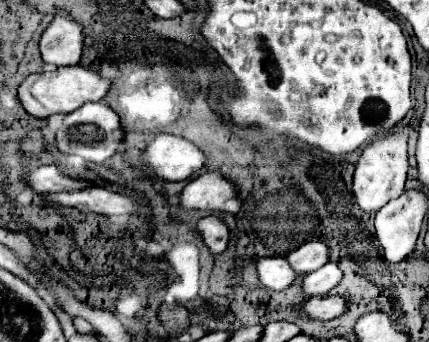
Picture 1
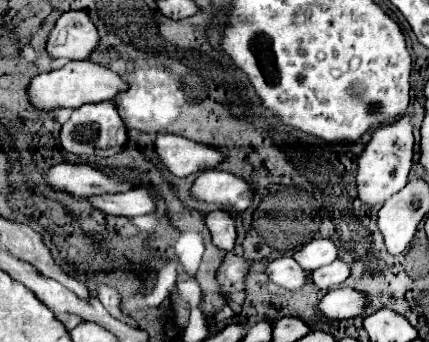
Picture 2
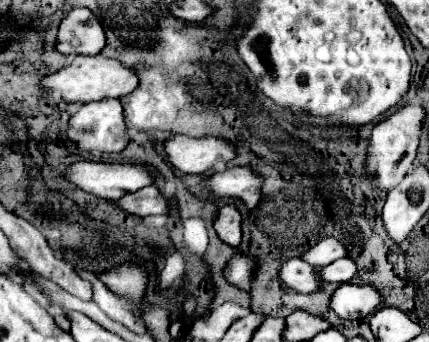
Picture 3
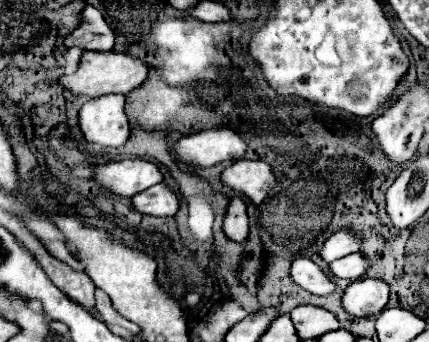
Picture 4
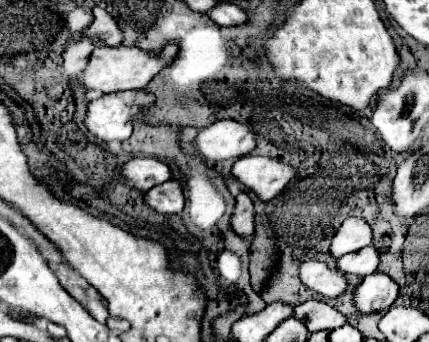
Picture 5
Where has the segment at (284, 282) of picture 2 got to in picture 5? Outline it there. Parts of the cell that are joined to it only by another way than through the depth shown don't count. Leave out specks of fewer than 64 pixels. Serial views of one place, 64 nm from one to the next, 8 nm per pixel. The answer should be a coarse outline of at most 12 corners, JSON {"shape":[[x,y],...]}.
{"shape":[[318,260],[300,266],[308,288],[336,298],[348,288],[344,272]]}

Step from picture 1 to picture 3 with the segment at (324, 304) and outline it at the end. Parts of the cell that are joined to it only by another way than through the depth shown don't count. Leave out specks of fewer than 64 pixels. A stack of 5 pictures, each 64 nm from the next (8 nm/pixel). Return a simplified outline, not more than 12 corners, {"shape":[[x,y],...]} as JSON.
{"shape":[[342,284],[332,296],[340,318],[366,318],[382,294],[368,284]]}

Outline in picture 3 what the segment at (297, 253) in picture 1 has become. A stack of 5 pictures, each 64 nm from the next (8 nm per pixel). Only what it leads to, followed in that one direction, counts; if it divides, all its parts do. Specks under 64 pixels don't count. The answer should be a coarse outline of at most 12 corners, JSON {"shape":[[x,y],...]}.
{"shape":[[338,238],[320,240],[302,256],[314,268],[348,256]]}

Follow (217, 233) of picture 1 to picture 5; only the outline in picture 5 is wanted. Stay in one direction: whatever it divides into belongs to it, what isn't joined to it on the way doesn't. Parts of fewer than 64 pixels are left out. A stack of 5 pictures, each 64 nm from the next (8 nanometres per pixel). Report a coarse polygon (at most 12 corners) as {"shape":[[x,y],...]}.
{"shape":[[246,192],[236,196],[232,228],[254,234],[254,202]]}

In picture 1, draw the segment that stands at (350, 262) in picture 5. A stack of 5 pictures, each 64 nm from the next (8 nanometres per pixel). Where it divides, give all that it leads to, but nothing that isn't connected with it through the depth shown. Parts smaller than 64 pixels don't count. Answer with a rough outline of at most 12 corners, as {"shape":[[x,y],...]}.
{"shape":[[328,262],[306,274],[308,296],[326,296],[340,280],[338,264]]}

